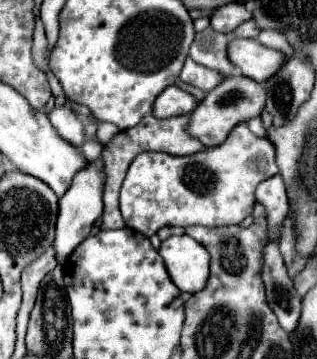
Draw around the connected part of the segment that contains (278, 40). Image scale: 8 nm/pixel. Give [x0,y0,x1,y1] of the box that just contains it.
[258,29,294,55]

